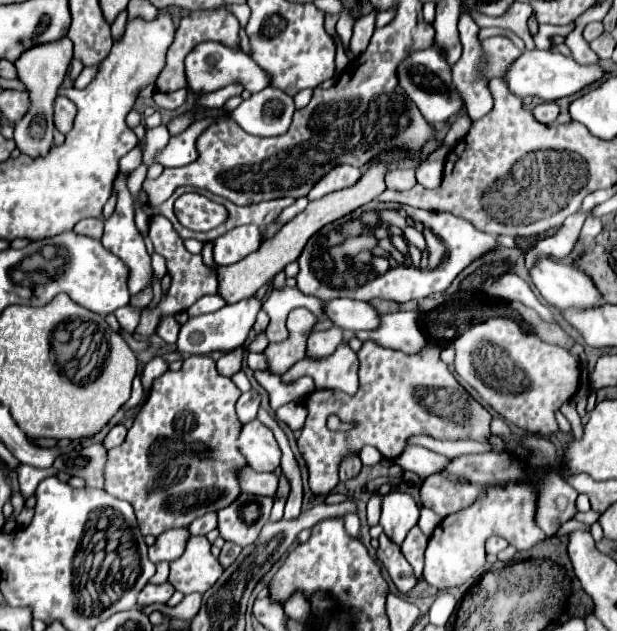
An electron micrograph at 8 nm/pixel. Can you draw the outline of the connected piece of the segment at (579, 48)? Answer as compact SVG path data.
M579 19L579 21L577 21L577 27L575 27L575 29L569 33L569 37L567 37L567 45L569 45L575 61L595 63L595 61L599 61L599 59L597 59L597 55L589 49L589 45L583 41L583 37L581 37L583 27L585 27L585 25L583 25L583 21Z

